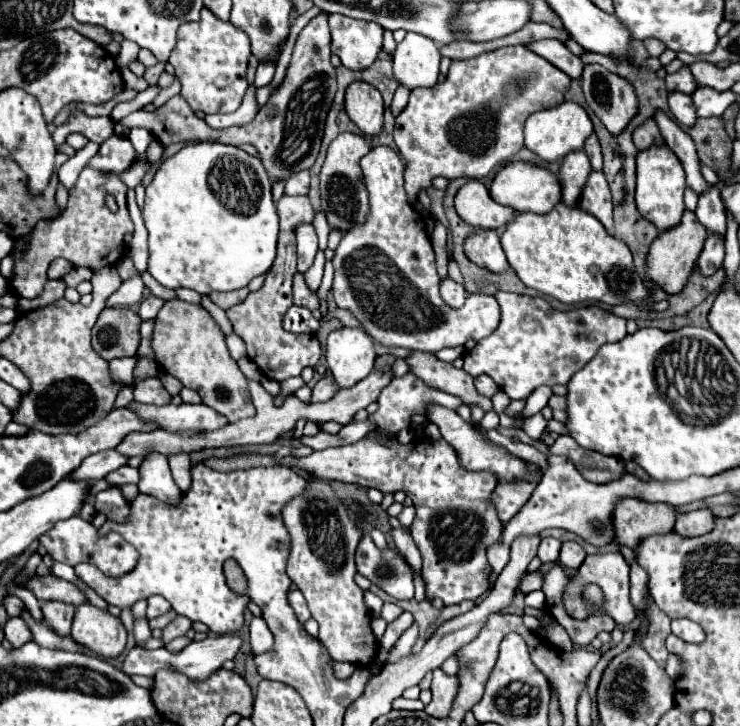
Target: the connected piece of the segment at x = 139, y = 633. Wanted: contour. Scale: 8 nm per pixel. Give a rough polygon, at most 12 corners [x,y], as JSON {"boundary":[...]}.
{"boundary":[[146,619],[134,621],[136,643],[150,639]]}

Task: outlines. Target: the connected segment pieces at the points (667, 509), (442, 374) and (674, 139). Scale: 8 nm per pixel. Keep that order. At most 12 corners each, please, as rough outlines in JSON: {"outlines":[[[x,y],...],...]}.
{"outlines":[[[620,499],[612,525],[616,543],[636,547],[666,533],[674,507]],[[412,351],[410,373],[428,387],[458,395],[466,405],[492,409],[472,377],[434,353]],[[662,111],[654,113],[664,141],[682,161],[688,187],[708,189],[688,133]]]}

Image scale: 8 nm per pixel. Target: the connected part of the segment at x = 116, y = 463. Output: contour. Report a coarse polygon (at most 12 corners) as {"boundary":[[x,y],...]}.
{"boundary":[[114,449],[84,459],[74,481],[100,481],[126,465]]}

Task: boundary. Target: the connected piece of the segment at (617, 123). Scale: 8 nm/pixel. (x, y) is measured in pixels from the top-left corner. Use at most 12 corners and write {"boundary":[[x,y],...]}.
{"boundary":[[584,67],[588,107],[614,135],[638,111],[632,83]]}

